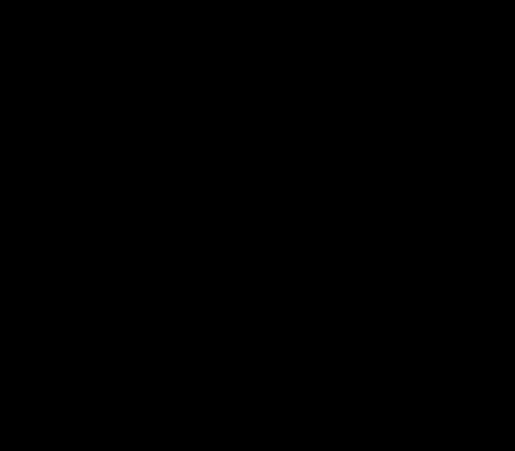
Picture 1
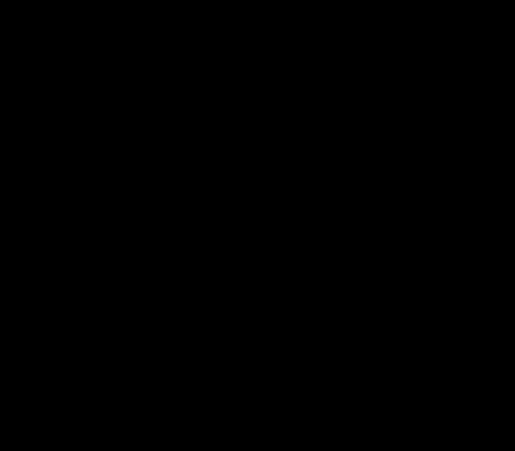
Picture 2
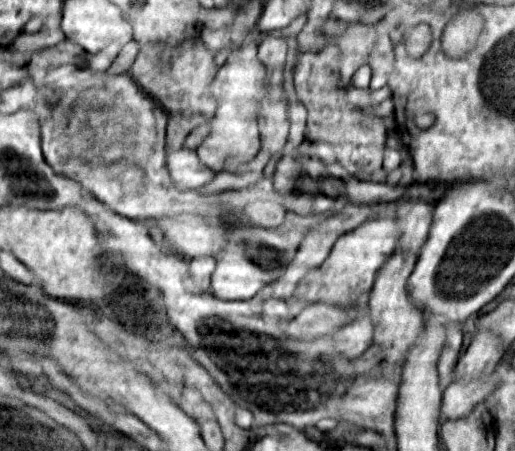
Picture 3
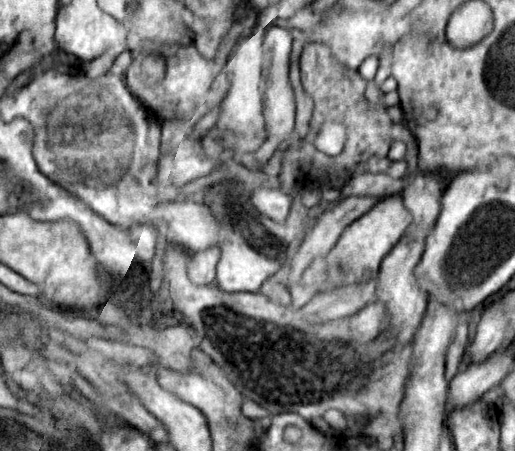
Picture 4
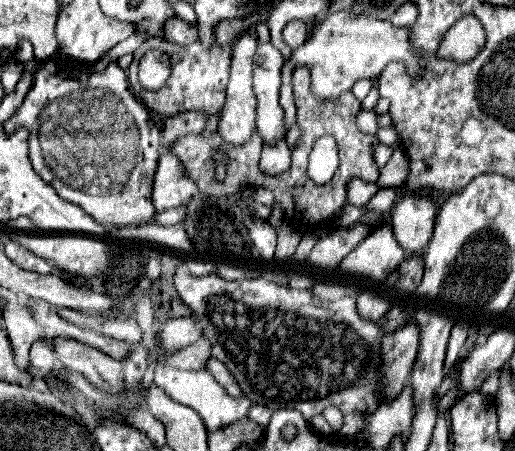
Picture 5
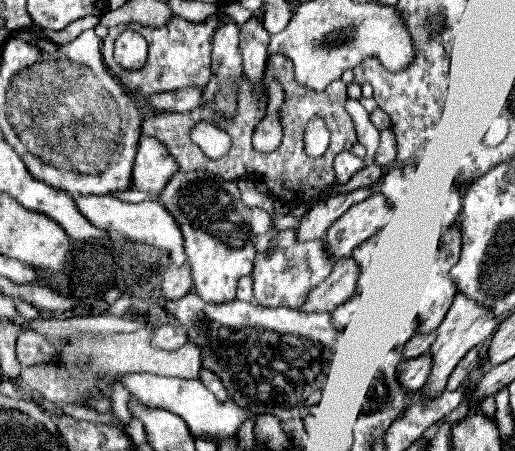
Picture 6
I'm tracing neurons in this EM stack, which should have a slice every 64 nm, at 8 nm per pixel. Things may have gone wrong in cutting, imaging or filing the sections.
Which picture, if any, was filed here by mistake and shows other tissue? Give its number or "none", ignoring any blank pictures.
none

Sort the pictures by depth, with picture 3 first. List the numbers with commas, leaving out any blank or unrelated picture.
3, 4, 5, 6

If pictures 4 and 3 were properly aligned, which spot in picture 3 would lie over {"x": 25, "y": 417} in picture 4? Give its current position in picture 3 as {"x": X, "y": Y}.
{"x": 31, "y": 407}

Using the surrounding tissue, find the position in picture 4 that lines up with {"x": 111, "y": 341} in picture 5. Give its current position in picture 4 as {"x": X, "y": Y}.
{"x": 114, "y": 345}

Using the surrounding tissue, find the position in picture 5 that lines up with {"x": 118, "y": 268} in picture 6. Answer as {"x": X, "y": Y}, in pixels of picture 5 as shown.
{"x": 142, "y": 258}

